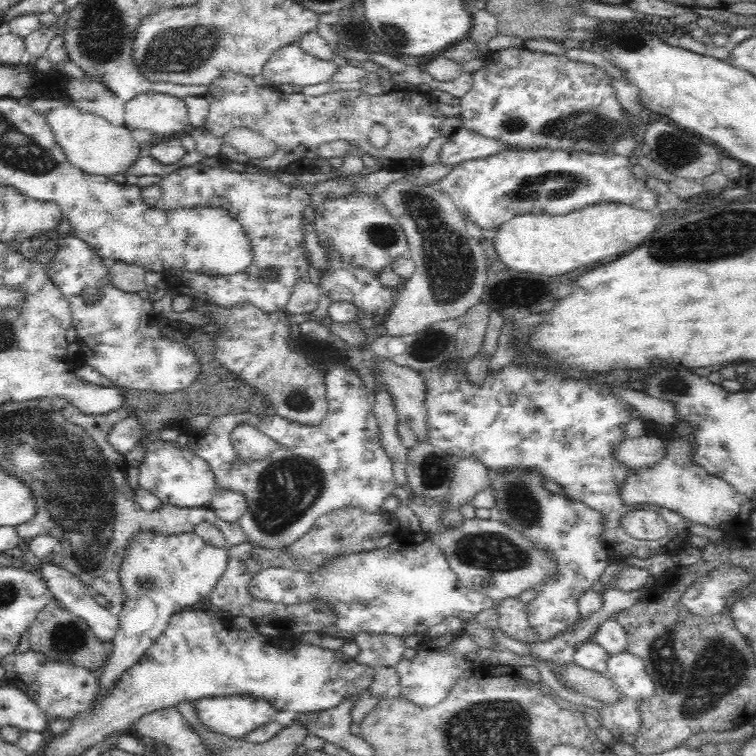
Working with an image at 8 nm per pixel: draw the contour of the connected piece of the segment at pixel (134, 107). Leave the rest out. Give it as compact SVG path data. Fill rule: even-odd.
M140 94L125 103L124 114L126 126L134 130L146 130L157 141L187 131L185 102L168 94Z

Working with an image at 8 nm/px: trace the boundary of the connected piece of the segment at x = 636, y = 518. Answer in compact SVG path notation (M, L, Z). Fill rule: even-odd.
M634 509L624 515L622 528L632 537L641 541L659 542L667 534L667 523L658 512Z

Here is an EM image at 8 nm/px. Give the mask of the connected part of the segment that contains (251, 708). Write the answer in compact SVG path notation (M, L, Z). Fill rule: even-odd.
M248 695L202 698L195 707L208 729L234 739L274 720L279 712L266 698Z

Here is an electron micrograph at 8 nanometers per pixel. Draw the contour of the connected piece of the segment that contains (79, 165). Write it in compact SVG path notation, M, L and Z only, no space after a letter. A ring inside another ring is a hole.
M62 104L44 114L44 120L66 160L84 174L116 176L126 174L143 154L138 143L126 127L114 126L106 118L79 110L74 104Z

